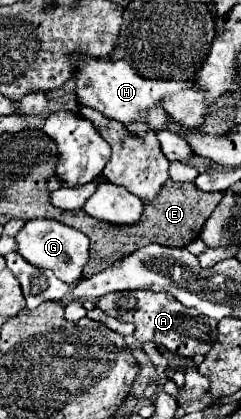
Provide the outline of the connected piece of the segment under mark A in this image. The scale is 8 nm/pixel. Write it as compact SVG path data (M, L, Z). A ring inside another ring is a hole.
M124 290L124 292L112 292L106 296L100 296L96 302L96 308L106 312L108 316L130 322L136 326L134 338L136 342L154 342L166 346L170 352L176 352L180 356L192 358L196 354L206 356L218 336L218 322L210 320L208 316L194 318L194 312L176 302L170 294L164 292L152 292L152 290Z

